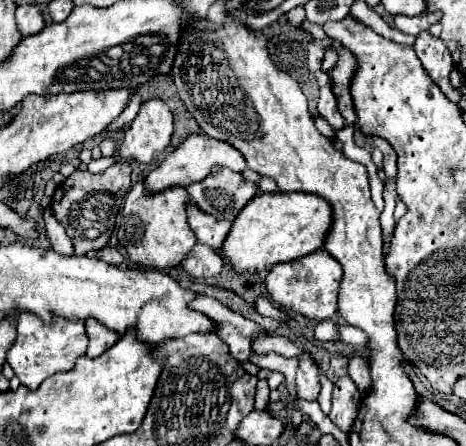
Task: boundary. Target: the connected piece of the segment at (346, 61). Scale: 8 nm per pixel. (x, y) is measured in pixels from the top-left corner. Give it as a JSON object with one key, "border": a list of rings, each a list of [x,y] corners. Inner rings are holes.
{"border":[[[333,41],[333,47],[339,53],[339,61],[329,75],[333,79],[333,89],[335,89],[335,95],[337,95],[337,101],[339,101],[339,111],[343,115],[343,119],[347,121],[347,125],[355,125],[357,123],[357,113],[355,113],[355,107],[353,107],[353,97],[351,97],[349,87],[351,87],[351,79],[353,79],[355,69],[357,69],[357,61],[337,41]]]}

